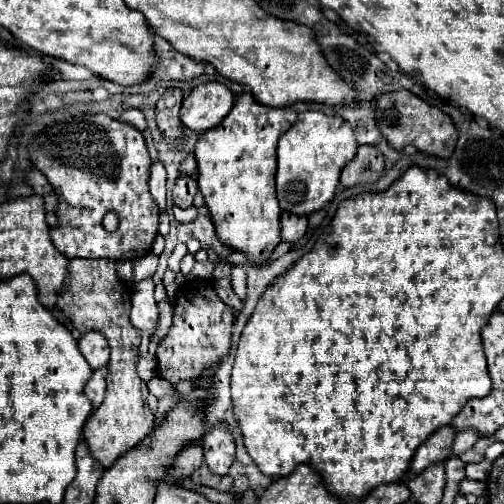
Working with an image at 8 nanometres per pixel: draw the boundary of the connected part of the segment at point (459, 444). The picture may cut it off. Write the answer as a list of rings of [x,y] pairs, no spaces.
[[[459,431],[453,441],[453,453],[459,455],[459,453],[471,449],[479,439],[481,439],[481,435],[477,431]]]

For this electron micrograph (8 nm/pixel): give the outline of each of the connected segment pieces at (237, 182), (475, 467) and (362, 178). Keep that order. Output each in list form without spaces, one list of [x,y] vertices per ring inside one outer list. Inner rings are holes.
[[[251,93],[237,97],[229,115],[213,129],[203,133],[195,145],[195,159],[199,167],[199,191],[205,197],[211,221],[215,225],[217,237],[223,245],[233,251],[247,255],[251,265],[265,265],[281,243],[281,225],[279,225],[279,201],[275,197],[275,169],[277,169],[277,141],[279,137],[297,121],[295,107],[265,107],[253,99]]]
[[[483,459],[479,463],[473,463],[473,465],[467,465],[467,477],[469,479],[483,481],[489,471],[491,471],[491,461],[487,461],[487,459]]]
[[[361,145],[355,159],[345,165],[341,185],[351,187],[359,183],[375,183],[383,175],[383,155],[377,147]]]

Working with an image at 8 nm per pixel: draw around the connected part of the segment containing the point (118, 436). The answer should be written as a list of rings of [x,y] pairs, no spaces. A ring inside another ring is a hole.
[[[71,259],[63,289],[57,299],[57,307],[71,319],[77,331],[101,331],[111,349],[111,359],[107,365],[107,397],[101,407],[91,413],[83,429],[83,437],[89,443],[93,459],[99,461],[103,469],[109,469],[119,455],[139,445],[155,425],[155,417],[145,405],[149,395],[147,385],[135,371],[141,331],[137,331],[129,321],[131,287],[119,281],[115,263],[109,259]]]

